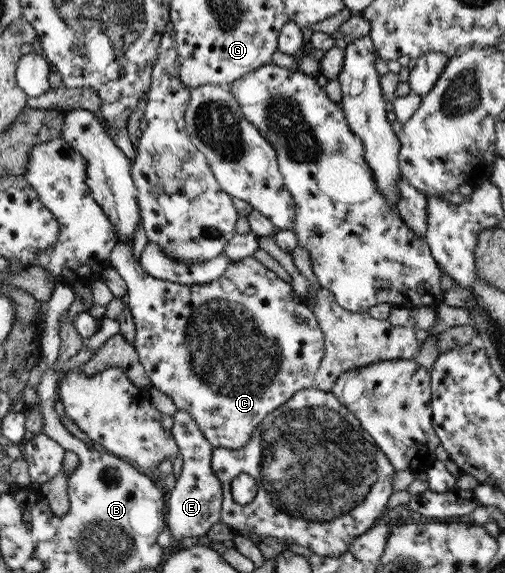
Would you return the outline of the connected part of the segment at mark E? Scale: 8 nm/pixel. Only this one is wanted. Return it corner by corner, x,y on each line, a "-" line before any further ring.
177,410
171,432
179,446
180,455
183,455
183,465
175,486
166,491
165,521
173,547
180,548
181,543
185,543
189,537
203,537
213,523
221,522
223,490
211,465
214,445
203,437
195,419
187,411

